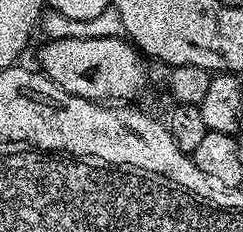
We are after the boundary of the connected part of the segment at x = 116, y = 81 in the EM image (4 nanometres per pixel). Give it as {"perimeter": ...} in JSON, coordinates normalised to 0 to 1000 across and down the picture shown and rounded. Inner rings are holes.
{"perimeter":[[[519,159],[206,168],[177,190],[160,216],[156,297],[267,397],[362,422],[370,440],[436,444],[453,431],[473,448],[539,448],[560,435],[551,422],[580,418],[605,388],[609,272]]]}

